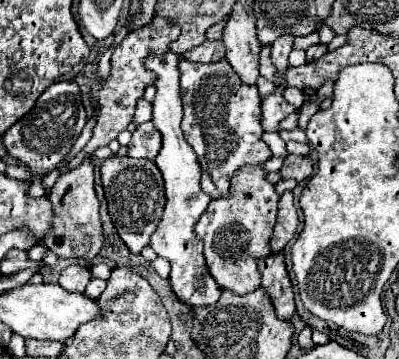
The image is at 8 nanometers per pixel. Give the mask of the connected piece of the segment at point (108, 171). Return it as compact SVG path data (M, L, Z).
M111 156L101 164L101 178L113 224L121 240L129 246L129 250L133 254L139 254L149 244L149 236L155 232L163 216L165 196L163 196L163 178L159 168L151 160Z

